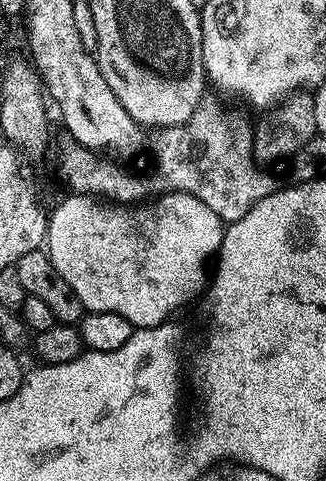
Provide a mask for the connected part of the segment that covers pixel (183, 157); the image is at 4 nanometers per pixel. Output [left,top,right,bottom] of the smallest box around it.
[149,100,277,224]

